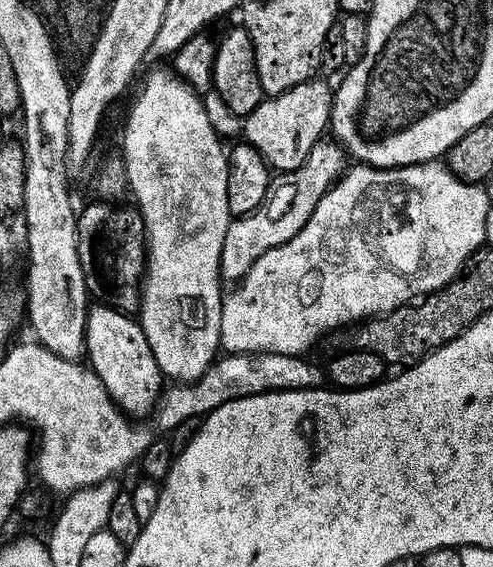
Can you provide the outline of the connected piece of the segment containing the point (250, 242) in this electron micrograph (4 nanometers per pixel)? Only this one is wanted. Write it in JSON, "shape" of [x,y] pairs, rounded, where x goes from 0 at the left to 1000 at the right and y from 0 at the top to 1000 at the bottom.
{"shape":[[[661,249],[645,250],[619,287],[600,300],[558,307],[546,317],[540,346],[523,363],[513,372],[485,377],[458,406],[446,459],[448,490],[477,496],[497,492],[517,460],[535,446],[544,446],[544,439],[576,432],[590,416],[604,411],[637,374],[637,363],[643,362],[649,346],[680,316],[677,270]]]}

